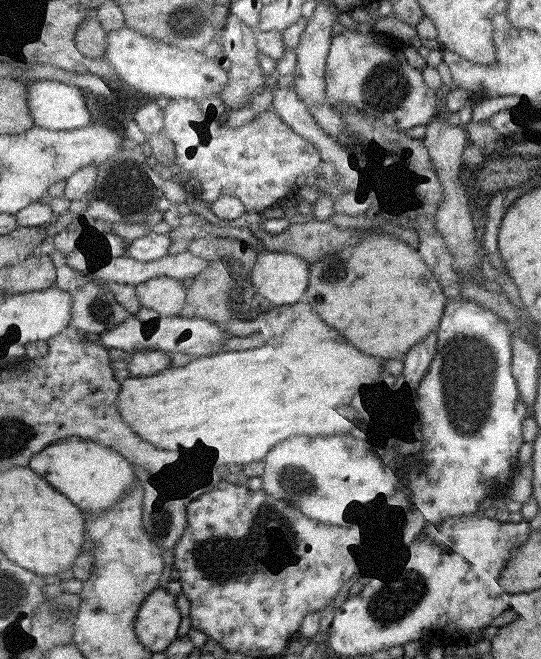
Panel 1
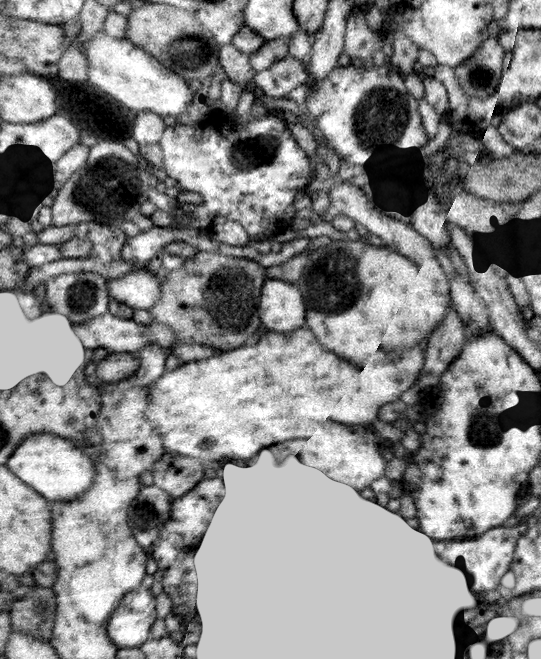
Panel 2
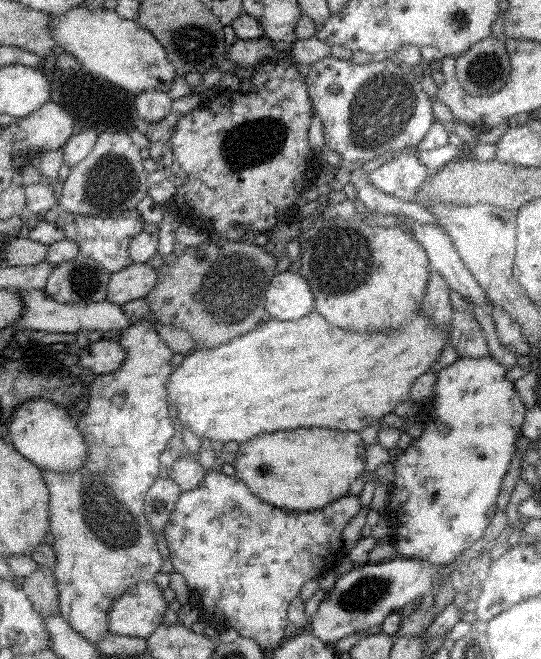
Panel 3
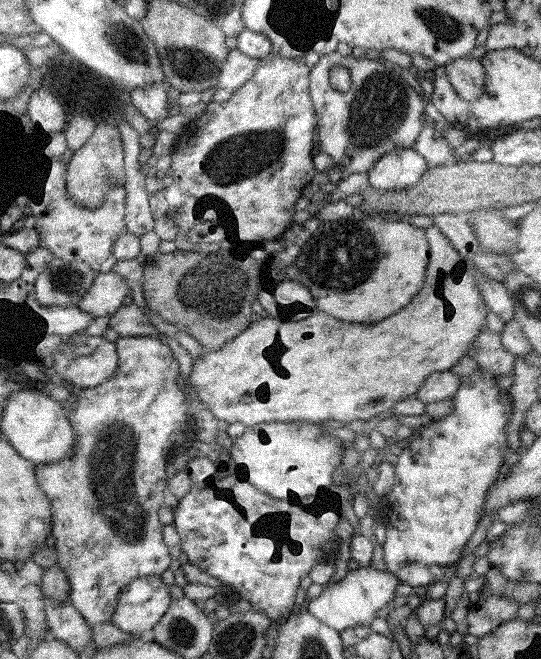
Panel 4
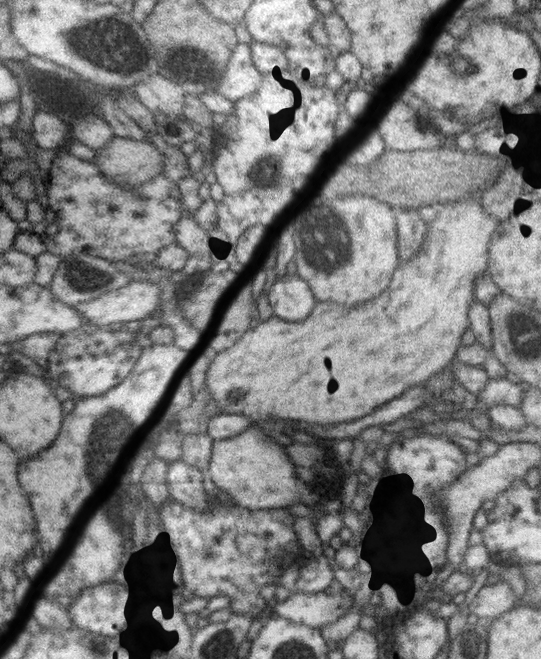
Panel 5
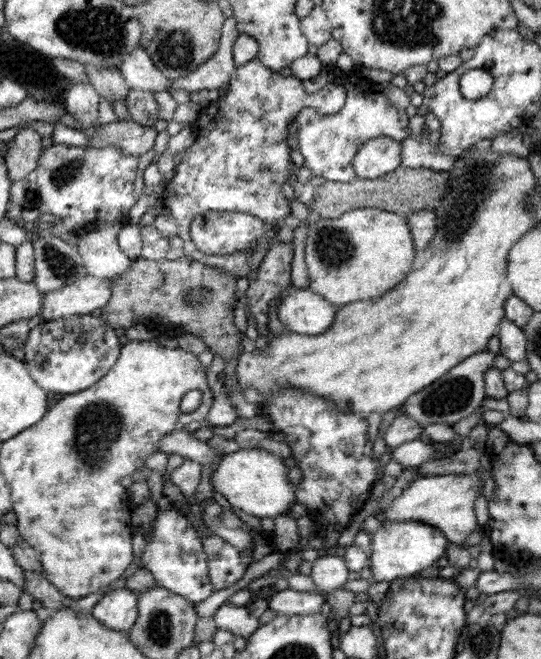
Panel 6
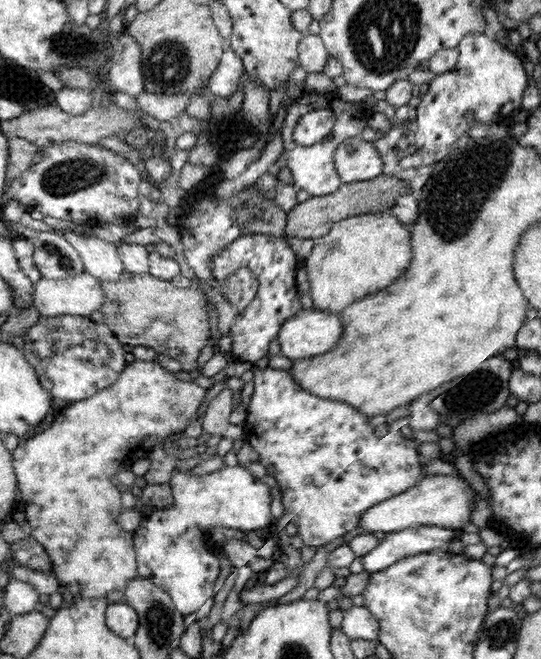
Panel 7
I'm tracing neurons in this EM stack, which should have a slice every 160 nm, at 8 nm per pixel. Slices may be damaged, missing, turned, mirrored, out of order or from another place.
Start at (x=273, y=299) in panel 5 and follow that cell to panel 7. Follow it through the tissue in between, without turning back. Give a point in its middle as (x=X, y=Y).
(x=305, y=333)

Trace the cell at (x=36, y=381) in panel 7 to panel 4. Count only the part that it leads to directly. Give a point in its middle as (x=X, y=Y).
(x=38, y=427)

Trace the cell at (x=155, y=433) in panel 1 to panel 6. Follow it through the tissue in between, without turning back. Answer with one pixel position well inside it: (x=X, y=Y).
(x=380, y=351)

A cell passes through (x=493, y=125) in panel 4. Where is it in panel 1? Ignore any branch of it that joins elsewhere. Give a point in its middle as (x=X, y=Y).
(x=529, y=66)

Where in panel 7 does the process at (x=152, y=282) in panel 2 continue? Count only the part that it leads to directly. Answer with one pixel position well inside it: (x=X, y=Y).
(x=78, y=297)

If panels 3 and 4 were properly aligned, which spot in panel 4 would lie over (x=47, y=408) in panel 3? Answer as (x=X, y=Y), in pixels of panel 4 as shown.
(x=54, y=414)

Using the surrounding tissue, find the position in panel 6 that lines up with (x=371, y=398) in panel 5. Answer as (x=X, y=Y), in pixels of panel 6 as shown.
(x=392, y=396)

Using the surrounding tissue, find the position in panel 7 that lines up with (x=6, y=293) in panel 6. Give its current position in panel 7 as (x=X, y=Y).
(x=13, y=288)

